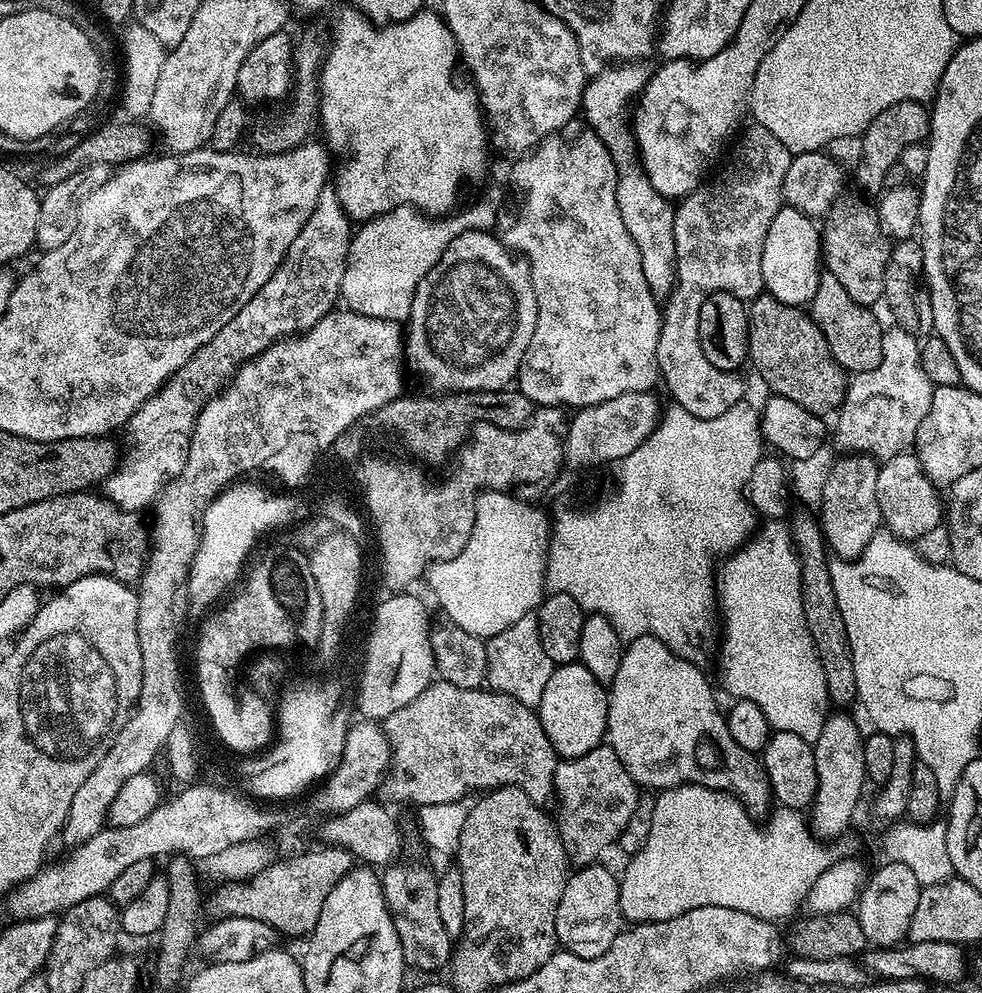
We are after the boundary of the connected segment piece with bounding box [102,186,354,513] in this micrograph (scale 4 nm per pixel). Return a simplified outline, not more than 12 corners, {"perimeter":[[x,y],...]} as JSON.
{"perimeter":[[335,187],[280,269],[127,422],[104,481],[151,509],[198,414],[247,360],[340,300],[353,221]]}

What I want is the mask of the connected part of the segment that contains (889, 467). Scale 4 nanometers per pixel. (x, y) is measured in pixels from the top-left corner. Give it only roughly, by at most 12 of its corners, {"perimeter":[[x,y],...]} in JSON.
{"perimeter":[[905,450],[879,465],[887,531],[914,542],[941,524],[942,500]]}

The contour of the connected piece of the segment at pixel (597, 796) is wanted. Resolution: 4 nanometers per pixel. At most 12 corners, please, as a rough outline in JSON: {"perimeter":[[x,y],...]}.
{"perimeter":[[607,746],[556,765],[554,823],[597,863],[642,797]]}

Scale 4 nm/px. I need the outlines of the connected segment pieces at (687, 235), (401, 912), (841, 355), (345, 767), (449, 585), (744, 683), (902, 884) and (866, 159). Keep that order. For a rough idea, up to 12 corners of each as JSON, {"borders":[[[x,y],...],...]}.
{"borders":[[[749,126],[675,207],[676,284],[656,361],[703,420],[745,399],[699,341],[712,293],[764,292],[793,157]],[[424,864],[382,872],[409,969],[449,967],[437,877]],[[834,274],[810,305],[845,373],[882,362],[885,329]],[[379,723],[348,729],[337,768],[311,793],[331,818],[373,799],[392,751]],[[476,497],[466,550],[432,565],[451,623],[489,638],[535,613],[552,525],[533,501]],[[765,519],[719,565],[720,680],[812,745],[800,560]],[[884,862],[854,914],[869,945],[907,937],[921,889],[902,862]],[[921,101],[882,110],[858,140],[857,186],[884,188],[890,166],[927,141]]]}

